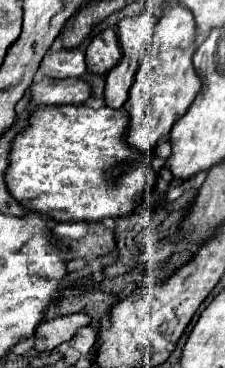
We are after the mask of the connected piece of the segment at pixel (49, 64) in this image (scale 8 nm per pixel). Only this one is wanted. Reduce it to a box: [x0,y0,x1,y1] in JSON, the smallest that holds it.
[40,50,90,78]

